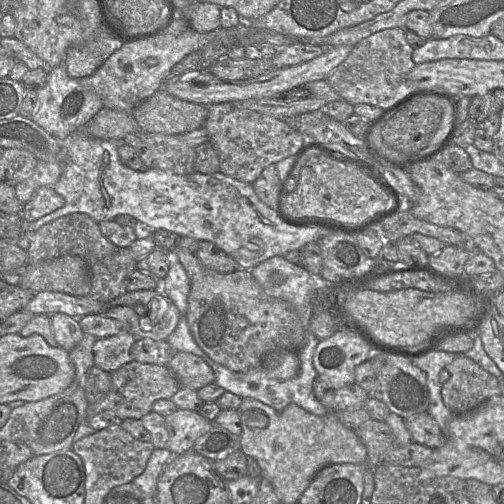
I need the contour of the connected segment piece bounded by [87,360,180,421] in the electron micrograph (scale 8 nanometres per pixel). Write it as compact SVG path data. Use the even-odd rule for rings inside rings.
M132 360L111 372L109 392L98 402L88 405L87 419L104 411L113 413L122 421L141 419L152 411L152 405L155 401L171 399L179 388L179 381L167 365L154 365Z

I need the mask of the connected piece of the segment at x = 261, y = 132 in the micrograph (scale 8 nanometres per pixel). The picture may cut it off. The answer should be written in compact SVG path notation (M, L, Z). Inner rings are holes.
M235 103L212 104L207 109L208 116L203 128L219 156L219 172L237 180L254 183L266 167L290 156L296 160L310 144L302 133L286 121L242 108Z

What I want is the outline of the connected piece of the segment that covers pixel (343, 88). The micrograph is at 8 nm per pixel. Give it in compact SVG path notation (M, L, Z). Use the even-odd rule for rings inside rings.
M403 27L389 28L362 39L325 80L342 100L352 105L370 104L383 109L405 99L415 90L412 82L407 80L407 74L416 65L405 32Z

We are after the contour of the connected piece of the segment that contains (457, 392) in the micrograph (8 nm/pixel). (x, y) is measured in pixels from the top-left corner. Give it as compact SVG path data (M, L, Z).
M458 357L444 369L450 373L449 379L442 384L441 396L445 406L454 414L470 412L493 396L501 394L498 378L467 357Z

